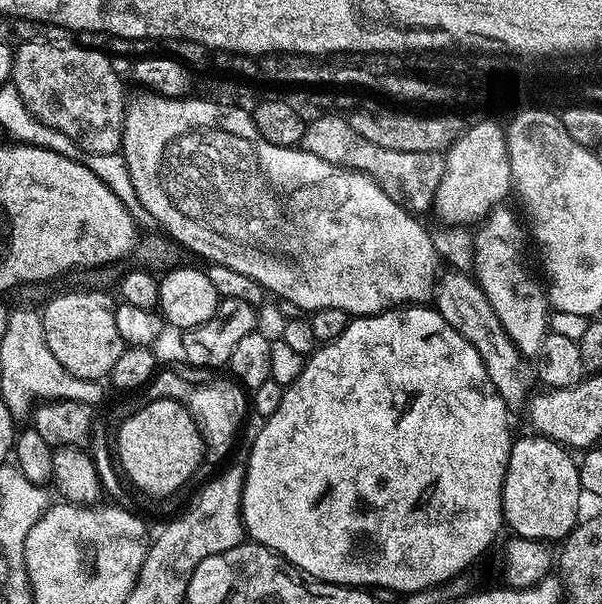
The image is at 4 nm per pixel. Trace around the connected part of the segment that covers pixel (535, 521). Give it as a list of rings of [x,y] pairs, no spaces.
[[[540,436],[518,437],[509,453],[503,484],[504,525],[518,538],[560,543],[576,528],[583,491],[578,463],[566,447]]]

